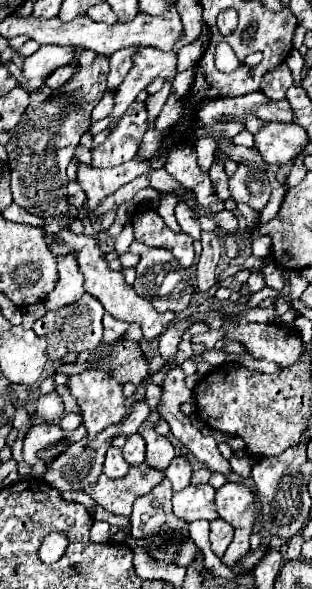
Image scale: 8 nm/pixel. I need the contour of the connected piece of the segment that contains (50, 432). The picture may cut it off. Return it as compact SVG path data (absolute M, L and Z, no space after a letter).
M34 424L26 436L24 436L24 460L34 468L36 474L42 472L42 462L38 460L38 450L54 446L58 440L64 440L66 444L74 444L86 436L84 426L64 432L58 424Z

